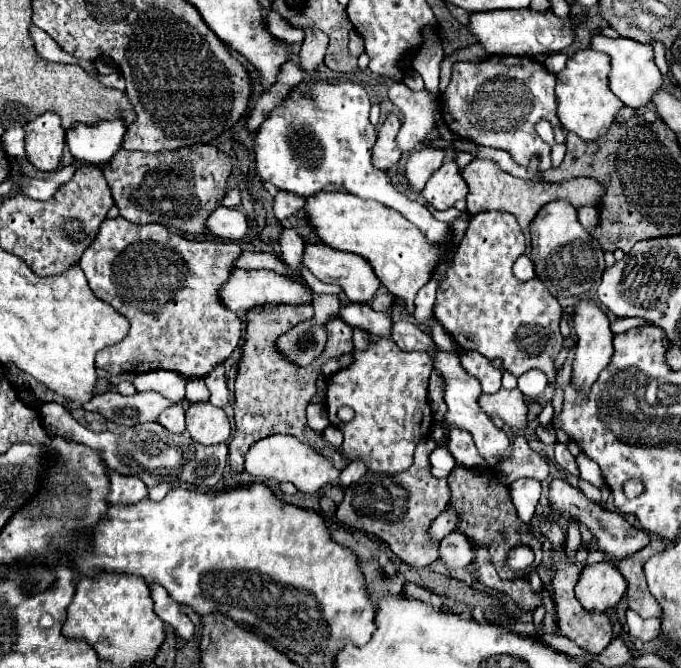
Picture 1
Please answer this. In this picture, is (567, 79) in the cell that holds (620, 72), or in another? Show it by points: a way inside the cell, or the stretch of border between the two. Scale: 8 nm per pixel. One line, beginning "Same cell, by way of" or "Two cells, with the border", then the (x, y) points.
Two cells, with the border (590, 47), (593, 51), (603, 52), (611, 58), (609, 87), (626, 106)

